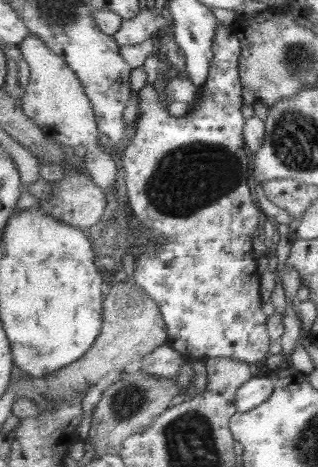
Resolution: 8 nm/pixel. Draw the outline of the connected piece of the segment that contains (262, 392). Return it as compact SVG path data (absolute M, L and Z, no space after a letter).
M253 377L239 389L236 397L238 412L250 412L271 399L276 389L273 377Z

